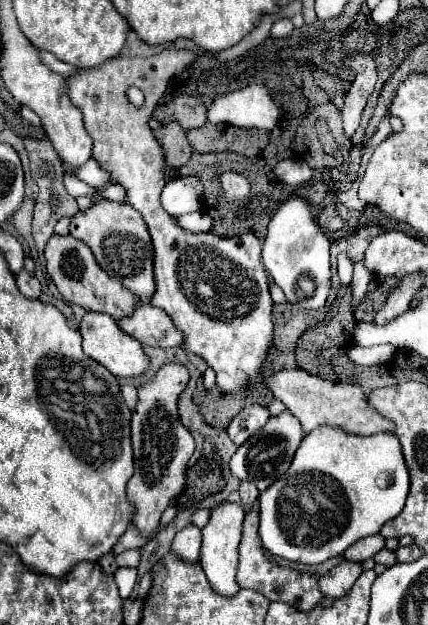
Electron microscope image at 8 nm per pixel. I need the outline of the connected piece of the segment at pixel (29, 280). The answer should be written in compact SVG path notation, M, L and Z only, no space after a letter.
M22 271L22 273L16 275L16 285L18 285L20 293L24 297L28 297L28 299L38 299L40 293L42 293L42 287L40 287L38 279L34 275L26 273L26 271Z

